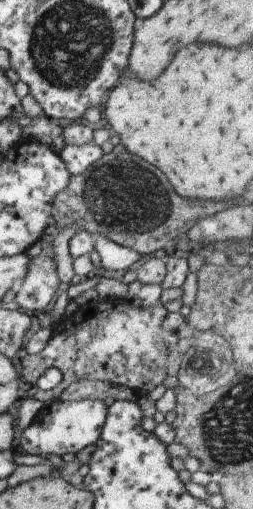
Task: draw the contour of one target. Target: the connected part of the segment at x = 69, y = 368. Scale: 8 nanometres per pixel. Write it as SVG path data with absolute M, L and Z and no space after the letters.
M95 299L81 302L75 311L73 320L62 318L51 326L51 336L46 345L37 354L24 354L20 359L20 374L30 384L35 384L38 377L49 368L57 368L61 372L61 381L47 391L37 390L33 397L49 405L69 384L78 380L100 380L110 384L120 384L131 388L138 396L147 396L148 392L161 384L166 376L166 363L175 351L176 342L180 338L192 336L186 318L179 313L169 313L160 301L147 307L132 306L128 300Z

